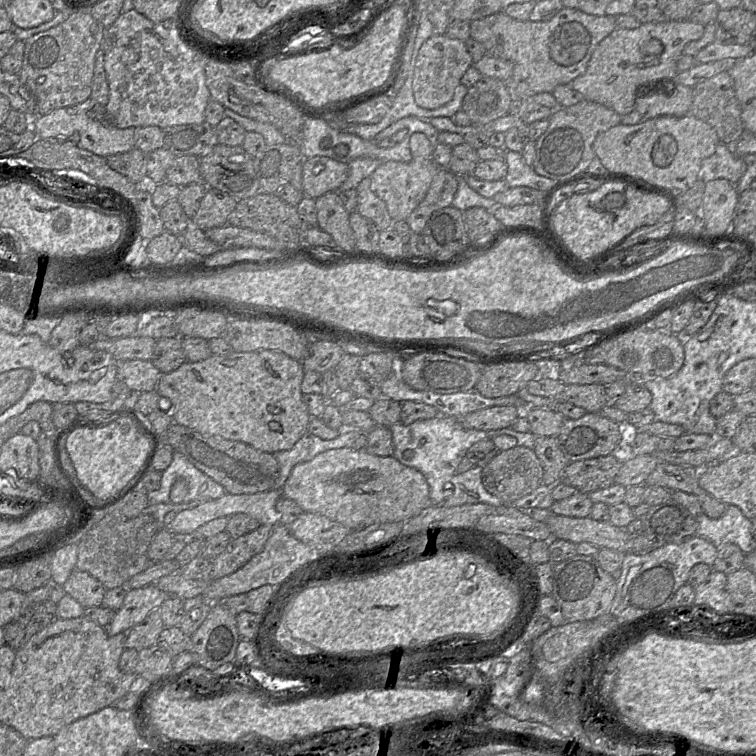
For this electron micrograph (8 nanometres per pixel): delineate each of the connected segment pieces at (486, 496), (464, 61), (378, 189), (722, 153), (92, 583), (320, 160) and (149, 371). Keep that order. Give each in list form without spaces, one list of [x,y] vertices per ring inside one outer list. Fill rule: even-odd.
[[[438,415],[417,420],[409,425],[398,422],[389,427],[393,436],[393,456],[402,464],[420,471],[426,478],[430,490],[431,504],[444,507],[463,504],[487,503],[503,506],[503,500],[489,493],[482,483],[483,467],[467,460],[468,449],[478,441],[492,439],[498,435],[510,435],[517,439],[518,446],[533,449],[536,437],[530,432],[517,432],[513,428],[477,430],[463,427],[460,421],[450,416]]]
[[[446,34],[432,35],[422,44],[415,61],[412,89],[416,104],[433,110],[449,102],[461,84],[461,78],[473,64],[465,42]]]
[[[415,132],[410,137],[410,151],[412,159],[409,162],[388,161],[381,163],[371,174],[371,188],[386,204],[388,213],[393,220],[406,220],[412,211],[423,201],[430,185],[439,171],[433,160],[435,141],[431,141],[425,134]]]
[[[720,141],[715,152],[705,158],[699,170],[699,179],[708,182],[724,178],[736,184],[745,173],[748,164],[739,155],[734,154],[727,144]]]
[[[77,569],[71,572],[62,588],[84,609],[101,606],[106,592],[105,587],[97,579]]]
[[[324,156],[303,160],[303,194],[317,199],[328,192],[338,191],[348,177],[348,163]]]
[[[126,360],[118,364],[117,379],[130,390],[140,392],[153,391],[157,387],[162,372],[152,360]]]

